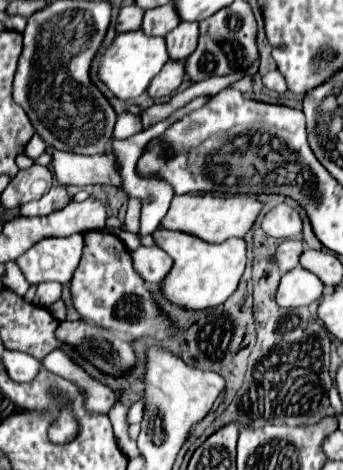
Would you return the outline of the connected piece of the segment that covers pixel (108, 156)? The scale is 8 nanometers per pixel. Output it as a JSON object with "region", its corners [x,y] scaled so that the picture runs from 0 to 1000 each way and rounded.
{"region":[[[140,315],[140,328],[152,328],[152,362],[175,391],[192,396],[315,391],[315,396],[356,400],[344,340],[327,319],[309,319],[303,328],[286,332],[233,332],[233,328],[163,323],[157,315]]]}

